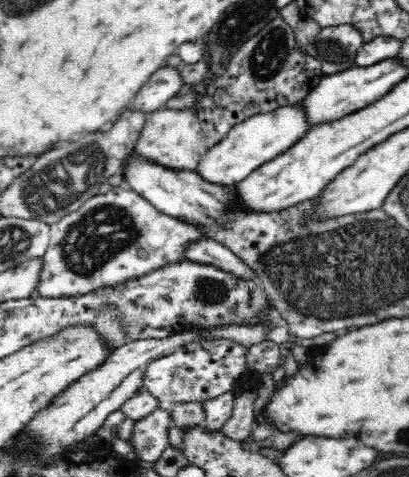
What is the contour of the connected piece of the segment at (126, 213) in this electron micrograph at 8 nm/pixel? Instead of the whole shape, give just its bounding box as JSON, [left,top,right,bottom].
[32,185,207,298]

